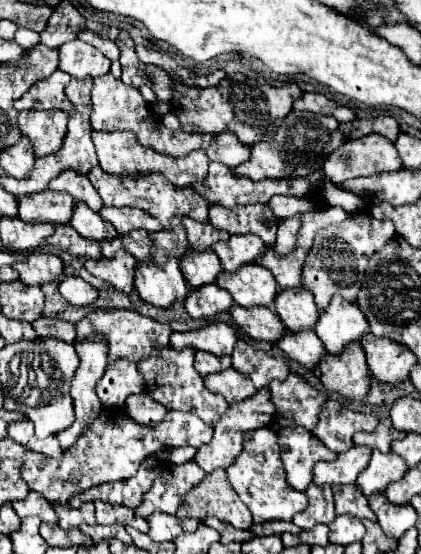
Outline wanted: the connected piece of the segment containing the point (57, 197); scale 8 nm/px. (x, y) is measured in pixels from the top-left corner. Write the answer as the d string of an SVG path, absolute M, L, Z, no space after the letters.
M42 190L38 194L28 194L18 198L18 218L24 222L52 222L68 224L70 214L74 212L74 198L66 192Z

